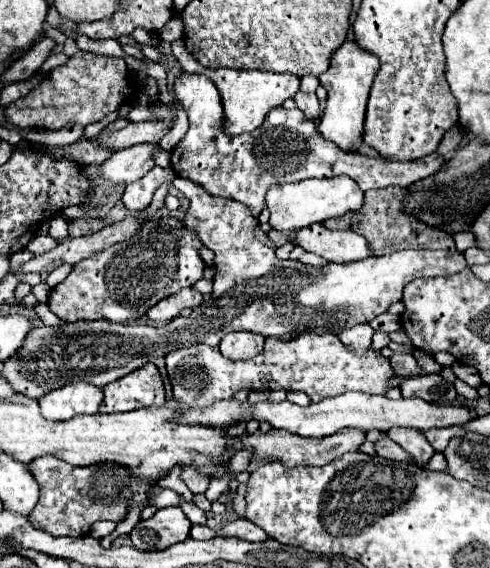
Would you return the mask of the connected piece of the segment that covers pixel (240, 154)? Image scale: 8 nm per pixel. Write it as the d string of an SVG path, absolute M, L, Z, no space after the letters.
M183 73L177 77L173 93L189 115L189 131L171 151L171 169L177 177L199 183L211 195L245 203L256 219L265 207L265 193L275 183L347 175L363 191L391 185L409 187L413 181L437 173L443 165L443 157L433 153L417 161L391 161L381 157L369 159L359 153L345 153L337 149L333 141L321 137L315 123L311 123L311 119L307 119L301 109L275 107L267 113L263 125L255 131L229 135L223 127L223 101L213 81L209 81L205 75Z

